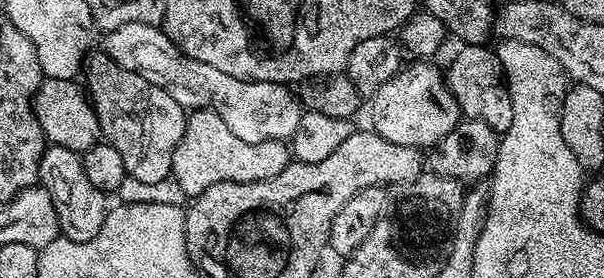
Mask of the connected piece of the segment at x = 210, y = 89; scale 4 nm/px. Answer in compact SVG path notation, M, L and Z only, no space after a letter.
M130 23L120 27L118 31L106 32L106 54L116 59L125 69L137 72L145 81L157 85L161 89L171 87L169 97L177 101L185 109L210 109L215 111L229 129L241 141L260 143L270 139L290 140L291 134L297 129L297 121L303 116L304 108L300 100L290 95L288 88L281 83L274 83L271 87L247 87L251 81L237 77L227 79L229 73L219 75L221 69L213 69L213 65L205 65L202 61L193 61L189 56L183 56L183 63L175 63L167 51L163 51L163 59L159 59L159 67L155 63L147 63L147 59L139 59L135 51L143 47L143 43L151 43L155 47L155 39L159 39L158 26L150 23Z

